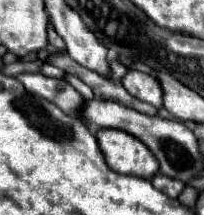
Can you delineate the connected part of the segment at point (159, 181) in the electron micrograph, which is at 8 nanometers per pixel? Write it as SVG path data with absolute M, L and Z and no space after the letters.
M162 173L154 175L154 179L152 179L152 185L154 185L158 191L162 191L164 195L168 195L170 199L176 199L176 197L180 195L180 191L184 189L184 183L176 181L176 179L170 179L170 177L162 175Z

